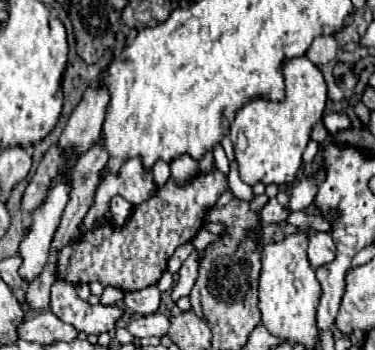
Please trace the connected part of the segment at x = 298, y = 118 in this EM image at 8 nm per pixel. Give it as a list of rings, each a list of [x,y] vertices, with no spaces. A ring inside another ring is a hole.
[[[305,56],[291,58],[283,66],[285,76],[285,100],[251,100],[243,108],[237,110],[237,116],[231,124],[231,141],[235,144],[235,158],[239,164],[241,180],[247,184],[263,182],[285,186],[291,184],[301,170],[301,154],[309,144],[309,136],[313,126],[321,120],[327,100],[327,84],[323,80],[321,70]],[[243,132],[247,138],[247,148],[239,150],[237,136]]]

